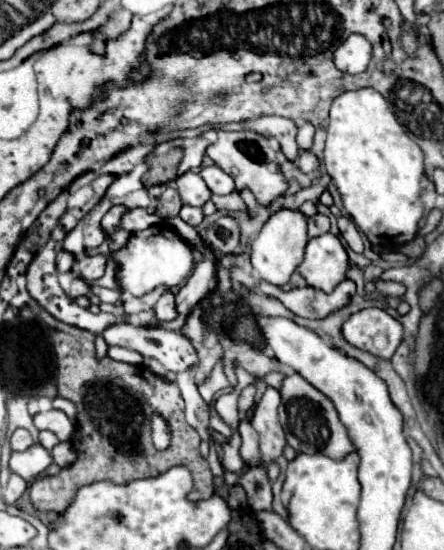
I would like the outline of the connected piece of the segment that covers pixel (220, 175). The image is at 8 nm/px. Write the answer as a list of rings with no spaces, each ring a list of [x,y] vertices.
[[[210,165],[210,167],[202,167],[200,169],[200,175],[202,179],[206,181],[208,189],[216,195],[228,195],[234,191],[234,181],[228,173],[224,173],[220,167],[216,165]]]

